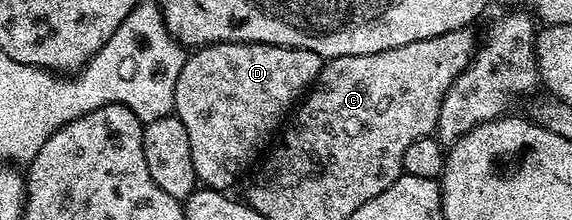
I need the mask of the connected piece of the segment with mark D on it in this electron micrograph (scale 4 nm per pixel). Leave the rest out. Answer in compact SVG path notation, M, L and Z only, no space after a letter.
M209 42L193 54L196 55L193 58L191 55L186 70L188 94L177 92L174 96L174 114L186 127L186 136L190 136L190 156L194 156L197 179L209 190L224 192L229 189L227 186L235 184L236 177L247 168L248 161L259 152L260 145L276 129L281 129L280 121L289 117L298 99L315 82L325 59L318 52L297 46L275 46L265 42Z

